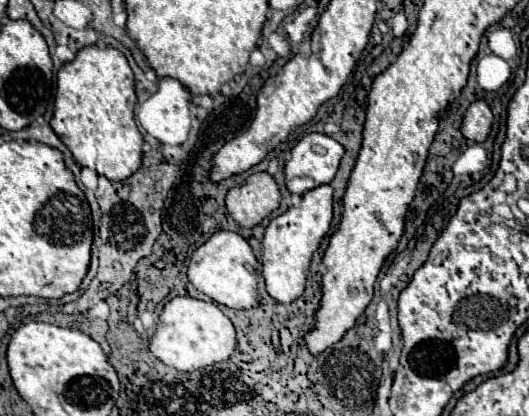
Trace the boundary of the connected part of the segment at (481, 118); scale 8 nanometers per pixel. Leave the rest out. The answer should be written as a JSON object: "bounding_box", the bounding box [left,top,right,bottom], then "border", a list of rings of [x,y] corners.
{"bounding_box":[461,99,493,143],"border":[[[479,99],[469,105],[469,109],[463,117],[461,133],[475,143],[483,143],[487,139],[487,135],[491,133],[491,125],[493,125],[493,113],[491,113],[487,101]]]}

